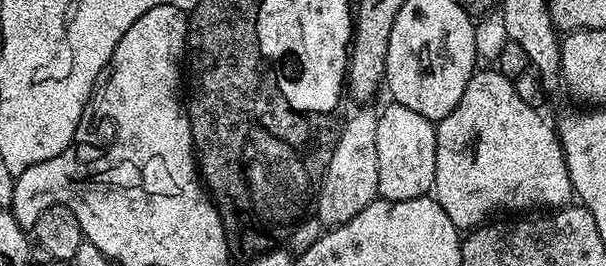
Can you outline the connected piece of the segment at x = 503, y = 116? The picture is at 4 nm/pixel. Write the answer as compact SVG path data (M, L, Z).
M480 68L473 74L454 112L436 126L434 197L457 230L468 232L487 223L495 210L528 210L531 206L563 208L573 201L564 149L555 125L542 115L519 98L515 81L500 74L499 69Z

